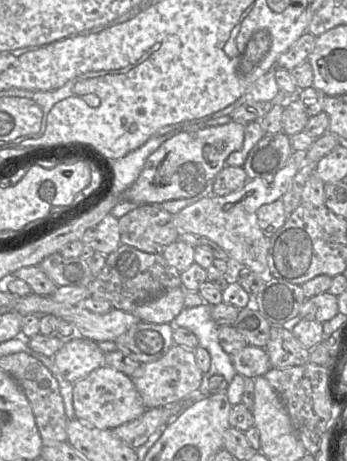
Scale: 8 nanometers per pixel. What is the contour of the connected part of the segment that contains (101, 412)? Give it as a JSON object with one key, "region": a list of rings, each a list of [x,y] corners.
{"region":[[[109,366],[99,367],[75,382],[72,394],[75,418],[98,429],[113,430],[138,418],[146,411],[133,379]]]}

